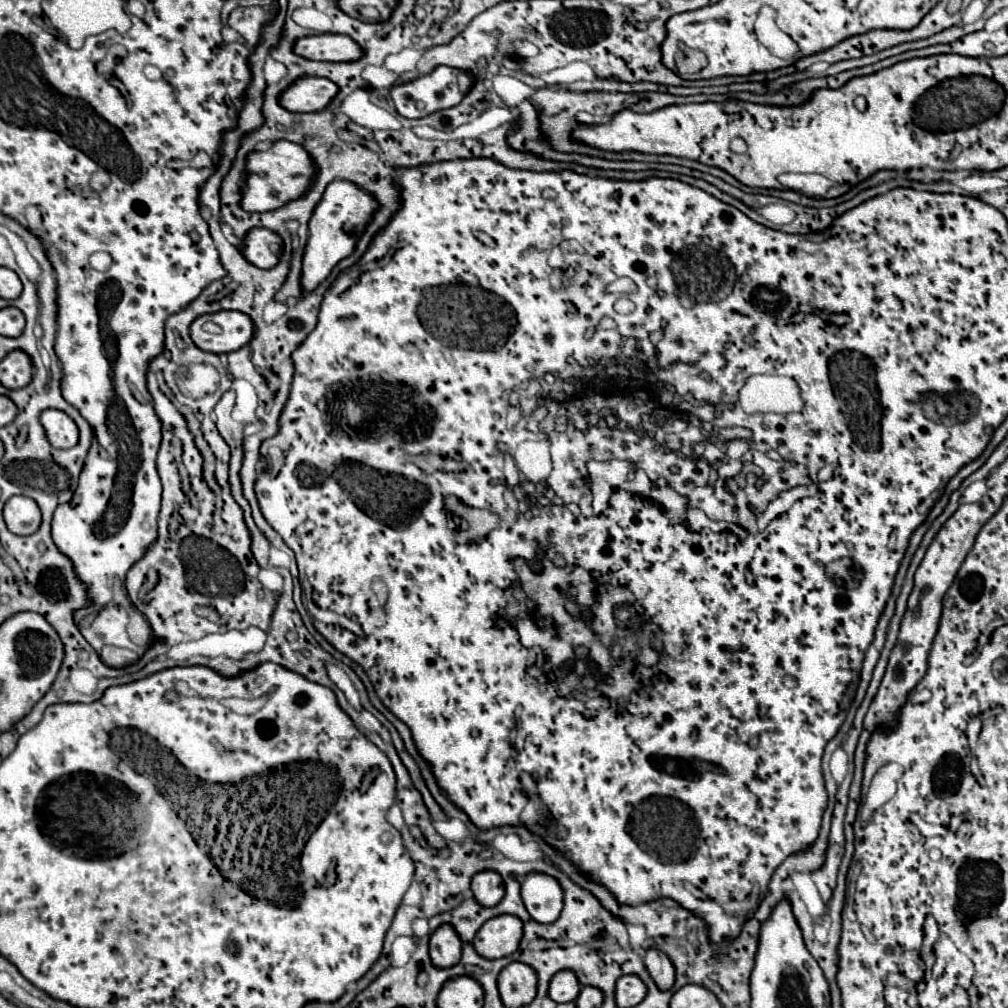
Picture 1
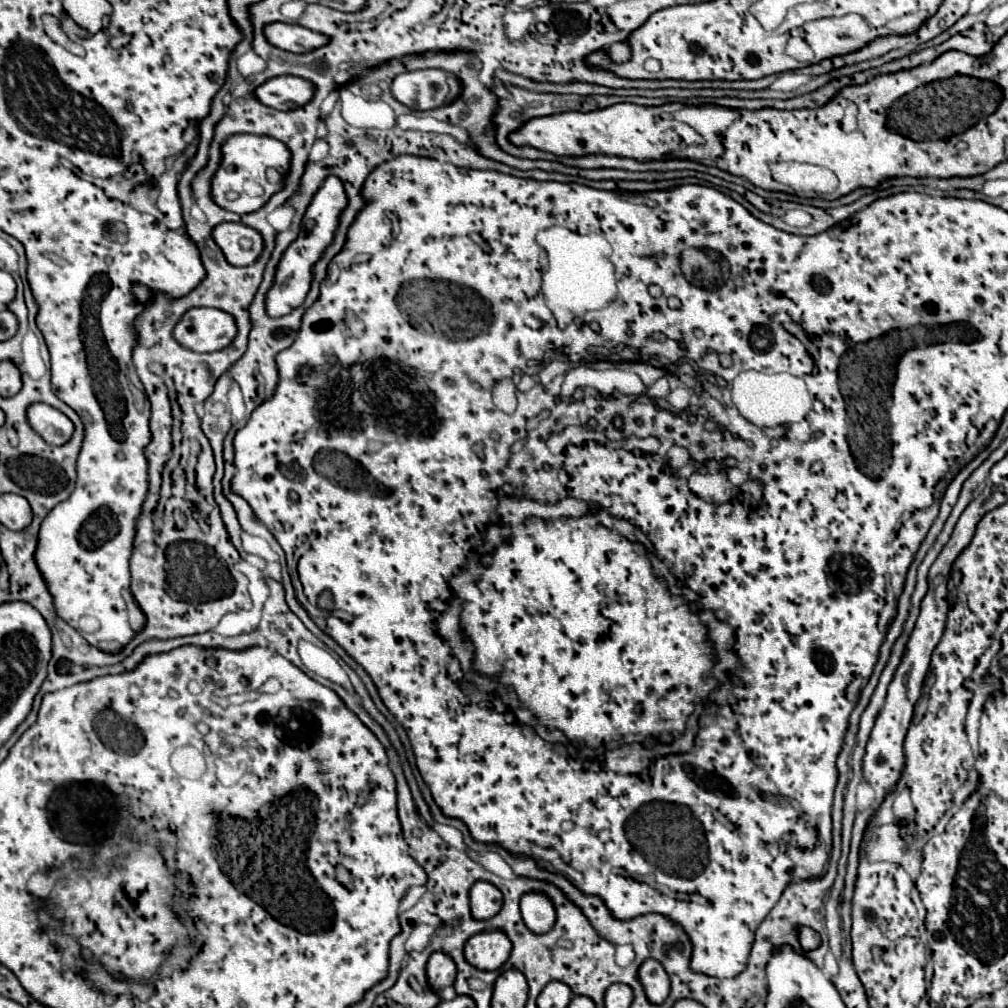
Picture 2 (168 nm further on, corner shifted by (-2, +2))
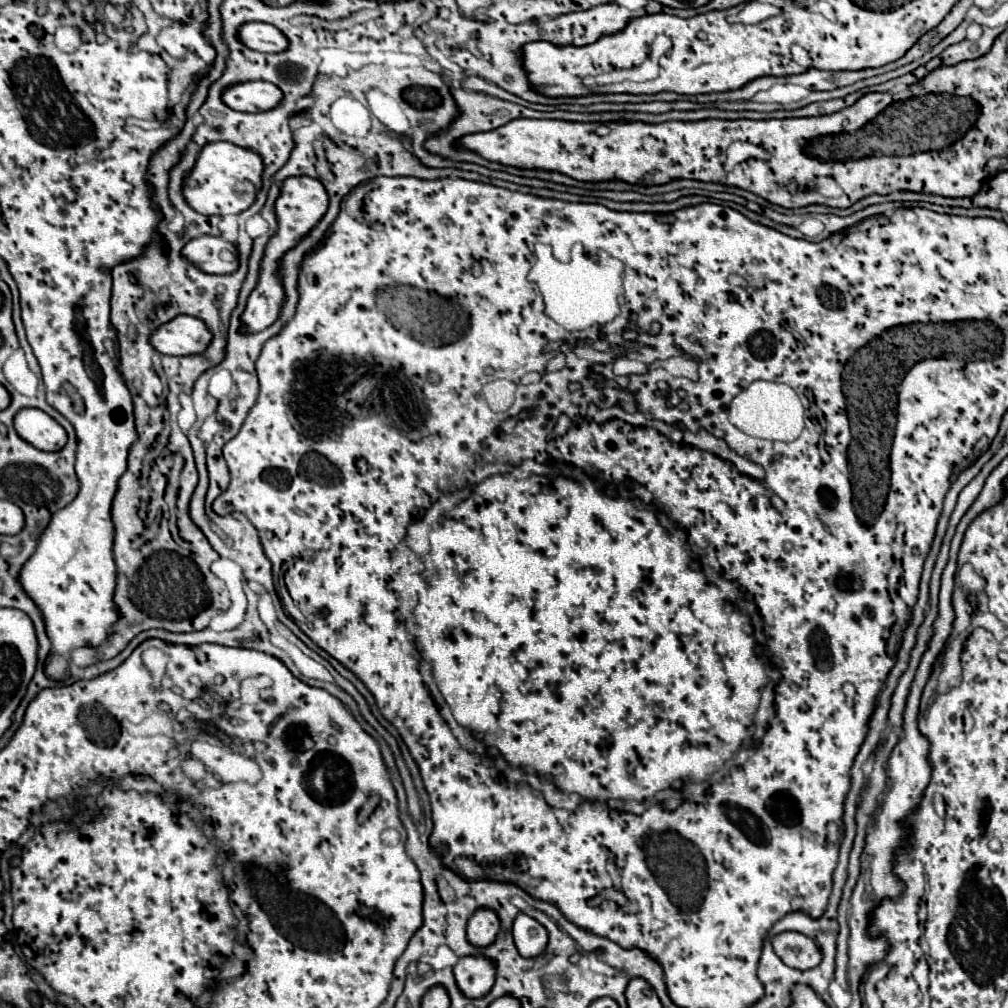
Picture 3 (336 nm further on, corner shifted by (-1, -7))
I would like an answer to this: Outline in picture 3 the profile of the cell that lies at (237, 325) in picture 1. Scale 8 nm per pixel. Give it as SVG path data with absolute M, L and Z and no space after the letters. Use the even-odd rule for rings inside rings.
M176 316L170 322L158 326L150 334L150 344L160 354L190 356L200 354L210 344L212 334L206 324L192 316Z

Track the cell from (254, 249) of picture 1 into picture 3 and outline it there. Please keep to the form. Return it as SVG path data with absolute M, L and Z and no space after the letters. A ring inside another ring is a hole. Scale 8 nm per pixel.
M200 236L182 248L182 256L206 274L230 274L238 270L236 244L220 236Z

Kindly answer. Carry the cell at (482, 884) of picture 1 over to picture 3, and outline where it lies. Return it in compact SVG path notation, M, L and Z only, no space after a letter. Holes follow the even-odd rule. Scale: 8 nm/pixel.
M480 908L468 920L468 942L472 946L486 948L486 946L494 944L494 938L498 936L498 930L500 930L498 916L488 908Z

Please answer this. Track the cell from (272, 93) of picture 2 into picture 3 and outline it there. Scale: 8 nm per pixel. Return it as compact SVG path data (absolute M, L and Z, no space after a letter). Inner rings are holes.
M264 80L238 82L222 92L222 102L228 108L240 112L264 112L278 106L280 100L282 92L278 90L278 86Z

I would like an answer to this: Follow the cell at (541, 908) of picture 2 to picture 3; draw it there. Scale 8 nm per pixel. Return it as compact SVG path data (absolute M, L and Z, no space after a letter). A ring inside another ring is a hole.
M526 914L516 916L512 926L512 936L514 936L518 954L522 954L524 958L534 958L542 954L542 950L546 950L546 944L548 944L546 928Z

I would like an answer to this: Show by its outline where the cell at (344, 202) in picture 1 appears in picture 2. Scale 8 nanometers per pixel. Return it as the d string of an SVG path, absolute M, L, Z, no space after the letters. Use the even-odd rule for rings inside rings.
M331 175L323 181L321 189L315 193L309 209L305 211L299 237L289 245L289 249L281 257L281 263L275 275L275 285L267 293L267 315L269 317L283 317L305 301L311 281L313 281L313 265L319 261L319 257L323 257L327 245L331 245L335 237L335 225L339 225L339 213L343 213L343 205L347 205L343 183L339 181L339 177Z

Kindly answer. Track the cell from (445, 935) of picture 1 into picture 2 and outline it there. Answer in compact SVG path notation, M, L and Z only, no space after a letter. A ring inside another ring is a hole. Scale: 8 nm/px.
M435 951L431 957L429 957L429 963L427 963L427 977L429 977L429 985L439 991L447 985L453 985L455 981L455 973L457 973L457 967L455 967L455 961L443 953L443 951Z

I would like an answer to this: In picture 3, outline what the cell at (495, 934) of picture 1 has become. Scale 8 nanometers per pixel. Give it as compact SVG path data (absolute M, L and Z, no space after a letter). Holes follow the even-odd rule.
M464 956L458 958L458 964L454 966L454 978L466 998L486 996L494 984L494 976L496 968L488 958Z

